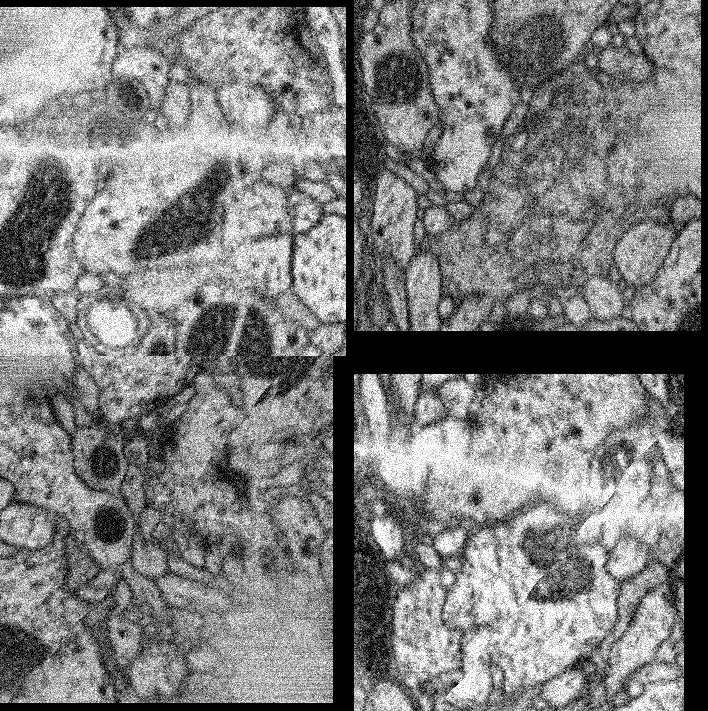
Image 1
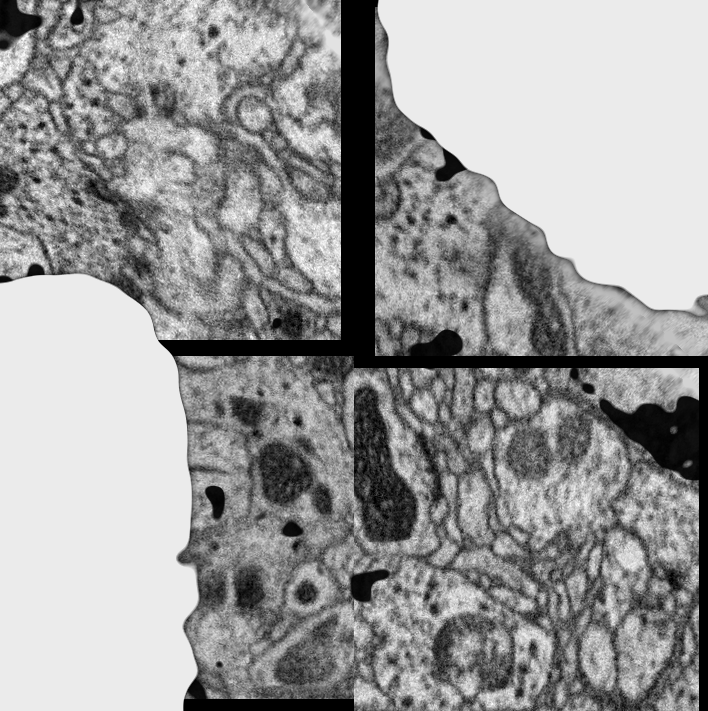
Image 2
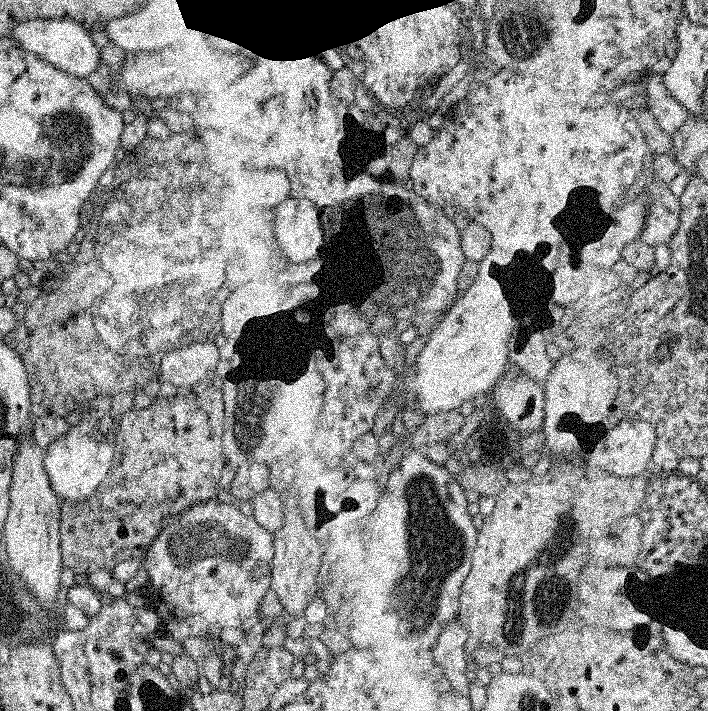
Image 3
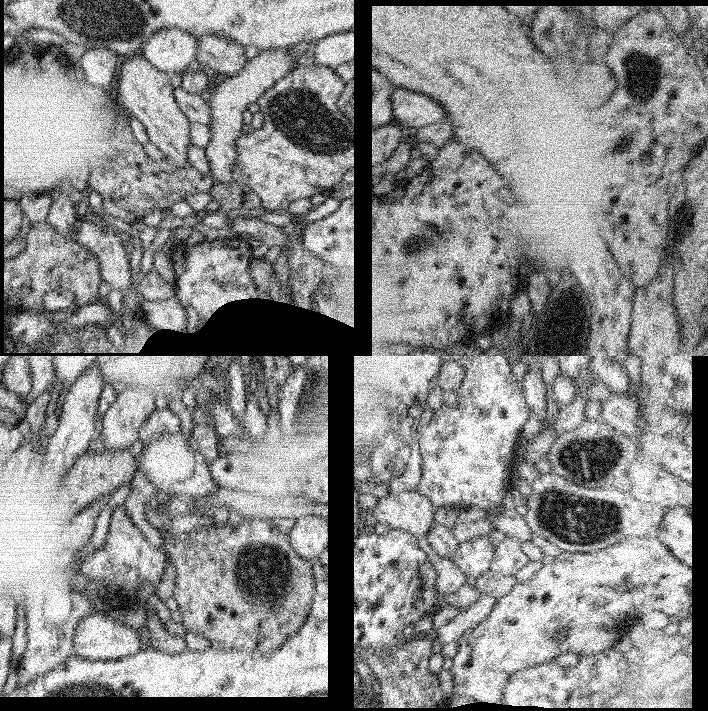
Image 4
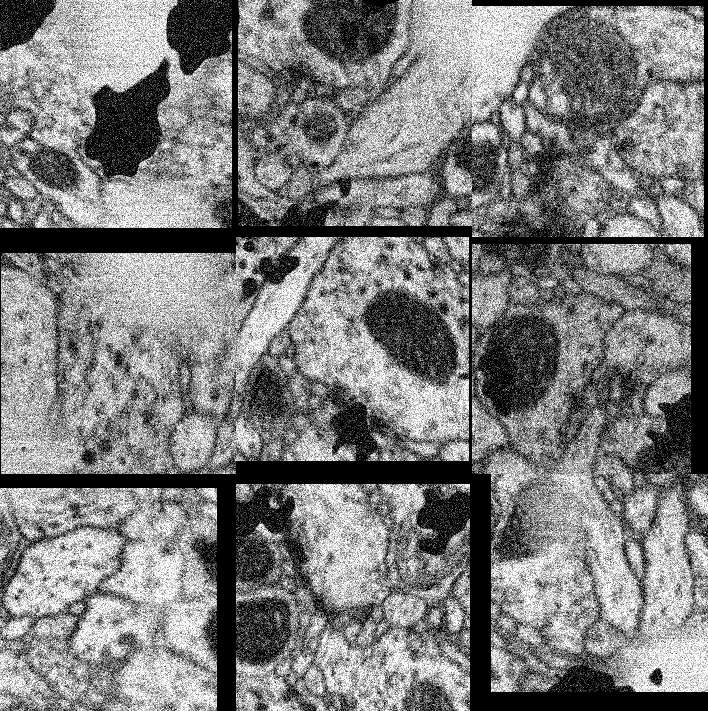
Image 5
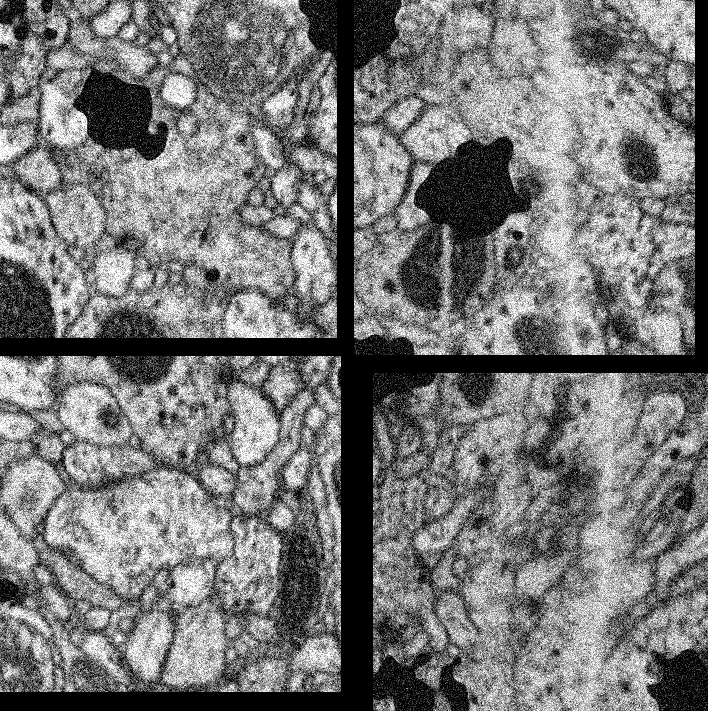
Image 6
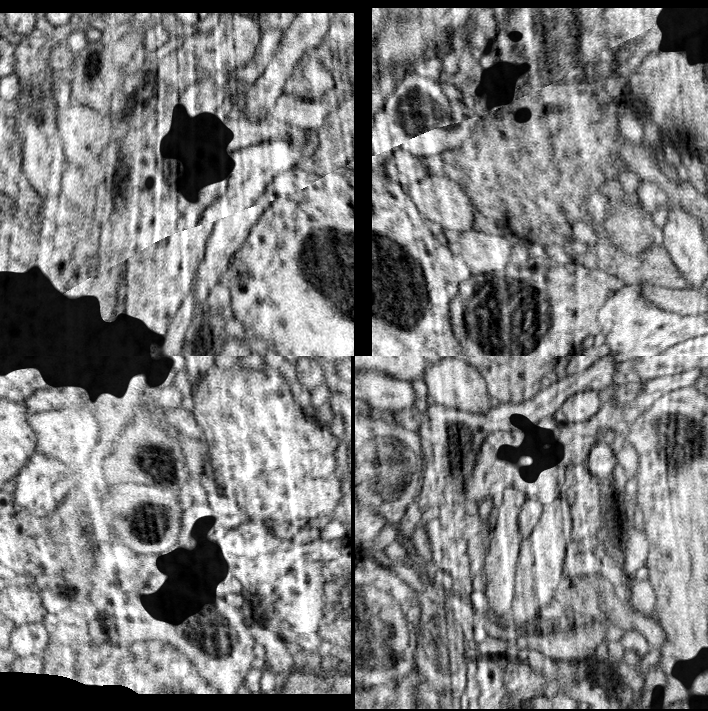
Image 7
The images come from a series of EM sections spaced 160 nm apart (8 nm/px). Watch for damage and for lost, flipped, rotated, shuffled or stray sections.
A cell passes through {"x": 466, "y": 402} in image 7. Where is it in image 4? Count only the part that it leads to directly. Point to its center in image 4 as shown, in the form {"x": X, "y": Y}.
{"x": 232, "y": 93}

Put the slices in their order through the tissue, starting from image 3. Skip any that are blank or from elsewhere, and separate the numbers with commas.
3, 2, 1, 6, 7, 5, 4

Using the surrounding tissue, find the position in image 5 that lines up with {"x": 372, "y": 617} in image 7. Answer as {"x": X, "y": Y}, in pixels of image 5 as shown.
{"x": 431, "y": 699}

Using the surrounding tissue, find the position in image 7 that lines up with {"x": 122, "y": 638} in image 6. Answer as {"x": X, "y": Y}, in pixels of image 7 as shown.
{"x": 472, "y": 591}

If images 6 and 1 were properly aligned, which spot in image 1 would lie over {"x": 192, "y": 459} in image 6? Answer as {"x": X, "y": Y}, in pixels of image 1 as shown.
{"x": 482, "y": 513}

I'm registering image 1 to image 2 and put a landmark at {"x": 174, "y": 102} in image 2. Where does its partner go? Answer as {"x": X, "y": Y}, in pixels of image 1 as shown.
{"x": 228, "y": 559}

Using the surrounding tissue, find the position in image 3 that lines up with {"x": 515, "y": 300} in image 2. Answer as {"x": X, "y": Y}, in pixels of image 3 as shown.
{"x": 277, "y": 415}

